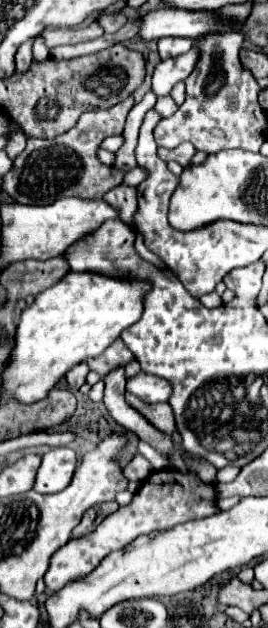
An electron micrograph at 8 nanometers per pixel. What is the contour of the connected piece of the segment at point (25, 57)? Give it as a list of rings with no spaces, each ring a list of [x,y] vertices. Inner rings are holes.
[[[28,40],[24,42],[18,52],[16,52],[16,70],[26,70],[30,64],[32,64],[32,42],[34,40]]]

